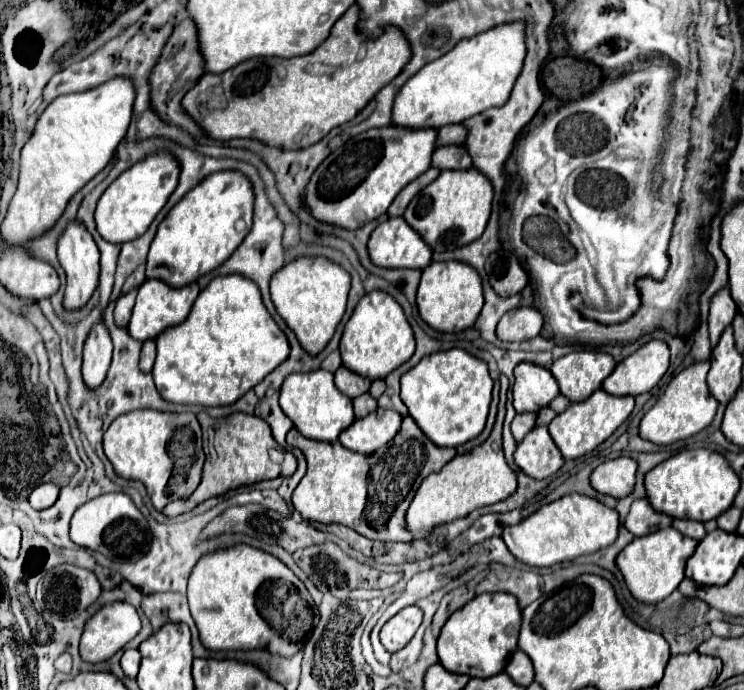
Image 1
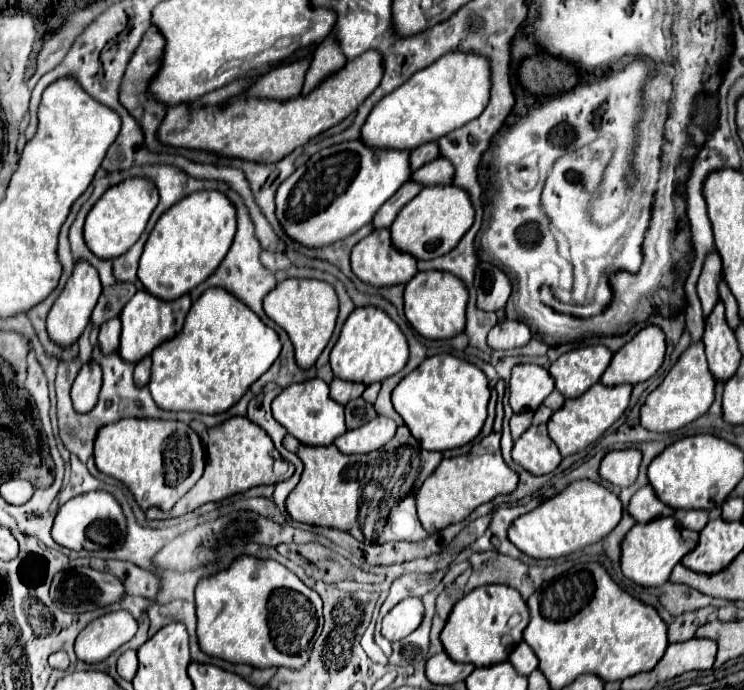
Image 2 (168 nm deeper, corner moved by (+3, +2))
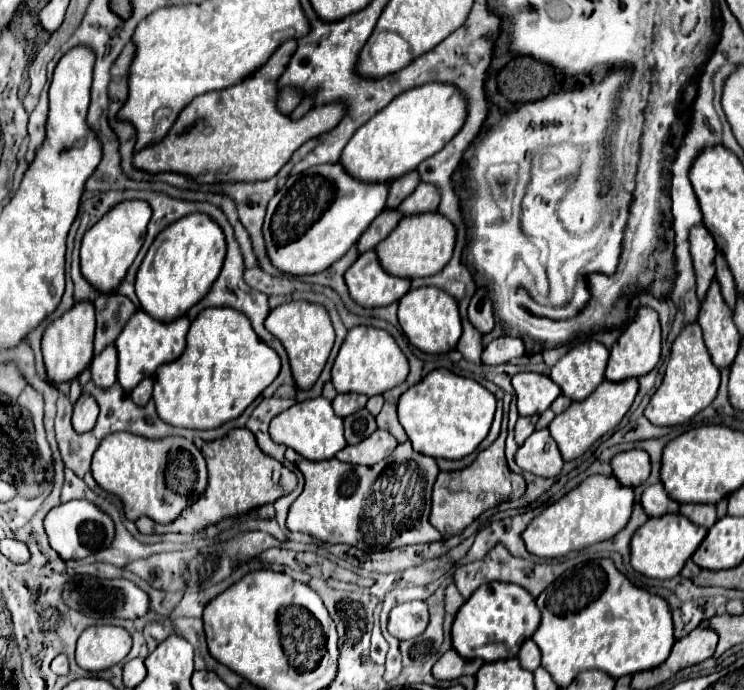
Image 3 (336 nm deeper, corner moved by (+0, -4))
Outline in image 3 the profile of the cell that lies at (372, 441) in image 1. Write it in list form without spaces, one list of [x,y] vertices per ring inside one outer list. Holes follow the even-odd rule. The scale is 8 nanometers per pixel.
[[[376,430],[364,442],[360,442],[356,446],[346,446],[344,450],[340,450],[340,454],[336,454],[336,458],[342,462],[350,462],[350,464],[374,466],[376,462],[388,458],[396,446],[398,446],[398,442],[390,432]]]

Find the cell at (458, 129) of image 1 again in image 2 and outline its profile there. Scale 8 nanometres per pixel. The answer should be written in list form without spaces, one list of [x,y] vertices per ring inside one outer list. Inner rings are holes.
[[[427,142],[427,144],[417,146],[417,148],[411,152],[411,170],[421,168],[421,164],[427,164],[431,158],[437,158],[437,156],[439,156],[439,146],[437,146],[437,142]]]

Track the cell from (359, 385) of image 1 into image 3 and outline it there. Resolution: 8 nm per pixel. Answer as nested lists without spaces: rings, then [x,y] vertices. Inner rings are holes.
[[[338,394],[332,402],[332,408],[334,408],[336,416],[346,418],[346,416],[363,409],[367,401],[368,397],[361,394]]]

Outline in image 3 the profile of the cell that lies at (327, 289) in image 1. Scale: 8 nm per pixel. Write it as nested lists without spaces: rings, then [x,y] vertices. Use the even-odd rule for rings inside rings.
[[[288,302],[278,308],[274,308],[268,318],[266,318],[266,330],[276,336],[282,346],[286,348],[290,368],[292,368],[292,378],[300,390],[308,390],[314,386],[318,380],[332,344],[334,344],[334,328],[330,322],[330,316],[324,306],[320,304],[310,304],[310,302]]]

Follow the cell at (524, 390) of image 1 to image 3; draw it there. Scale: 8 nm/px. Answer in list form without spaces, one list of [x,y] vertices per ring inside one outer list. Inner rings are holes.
[[[532,372],[516,374],[512,378],[512,388],[516,392],[520,416],[542,414],[560,396],[558,384],[554,384],[544,374],[532,374]]]

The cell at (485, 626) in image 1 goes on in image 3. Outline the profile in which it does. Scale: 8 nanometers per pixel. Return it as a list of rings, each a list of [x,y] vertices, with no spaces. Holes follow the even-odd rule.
[[[488,582],[458,610],[452,626],[452,644],[464,658],[482,658],[484,662],[506,660],[518,654],[522,642],[536,632],[538,624],[540,610],[528,590],[508,582]]]

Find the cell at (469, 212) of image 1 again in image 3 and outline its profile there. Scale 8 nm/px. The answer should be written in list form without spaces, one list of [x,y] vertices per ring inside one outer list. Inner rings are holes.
[[[430,212],[430,214],[416,214],[402,218],[398,226],[388,234],[388,238],[384,238],[374,250],[378,254],[380,266],[384,266],[388,274],[412,280],[440,272],[448,264],[448,258],[452,258],[454,240],[456,232],[452,222],[440,218],[440,214],[436,212]]]

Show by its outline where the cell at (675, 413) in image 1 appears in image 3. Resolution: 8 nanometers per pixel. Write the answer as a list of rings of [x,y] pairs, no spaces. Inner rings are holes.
[[[690,322],[682,326],[680,334],[676,336],[666,362],[664,380],[654,392],[654,396],[650,398],[650,404],[644,414],[656,426],[684,424],[716,398],[718,386],[720,386],[720,370],[712,364],[712,358],[704,346],[702,330],[698,322]]]

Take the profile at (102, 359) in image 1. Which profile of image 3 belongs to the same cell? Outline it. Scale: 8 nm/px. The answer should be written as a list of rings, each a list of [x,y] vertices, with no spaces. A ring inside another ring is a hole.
[[[80,396],[80,400],[74,406],[74,416],[72,416],[72,428],[78,434],[90,432],[96,424],[98,418],[98,406],[94,402],[94,398],[90,396]]]

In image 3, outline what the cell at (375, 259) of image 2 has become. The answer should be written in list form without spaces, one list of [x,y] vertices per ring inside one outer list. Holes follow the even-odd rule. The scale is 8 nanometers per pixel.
[[[370,250],[360,254],[358,260],[344,274],[348,292],[352,300],[364,308],[380,308],[400,300],[408,288],[410,280],[390,276],[376,262],[376,252]]]

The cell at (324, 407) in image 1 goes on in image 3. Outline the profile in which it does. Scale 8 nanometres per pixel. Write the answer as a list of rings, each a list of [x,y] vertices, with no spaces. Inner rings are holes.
[[[322,396],[314,398],[314,400],[298,402],[292,408],[278,414],[270,422],[270,438],[276,444],[284,444],[284,446],[292,448],[306,460],[328,460],[346,446],[344,432],[342,432],[342,420],[334,414],[332,404]]]

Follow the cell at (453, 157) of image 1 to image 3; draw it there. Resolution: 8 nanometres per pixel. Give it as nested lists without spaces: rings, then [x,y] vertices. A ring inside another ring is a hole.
[[[418,184],[418,188],[396,208],[402,216],[410,216],[410,214],[426,214],[426,212],[434,212],[436,210],[436,202],[438,202],[438,194],[434,186],[428,184]]]

